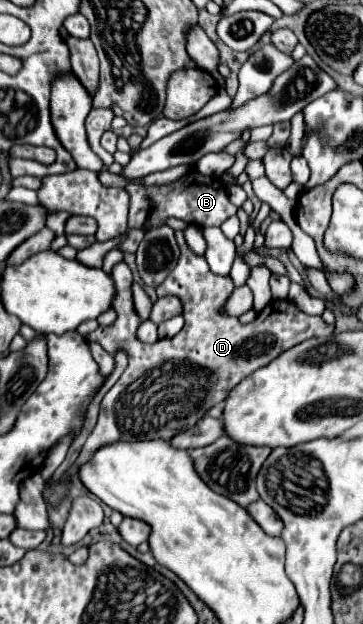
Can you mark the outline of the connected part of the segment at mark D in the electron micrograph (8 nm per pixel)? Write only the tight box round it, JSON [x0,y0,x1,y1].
[43,231,333,507]

